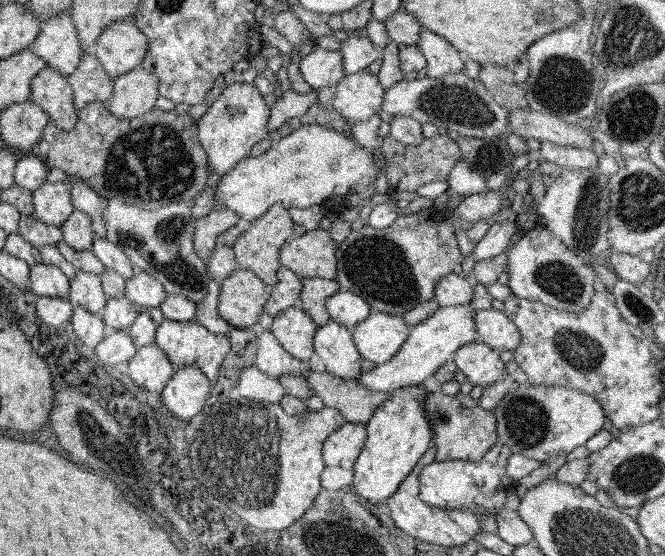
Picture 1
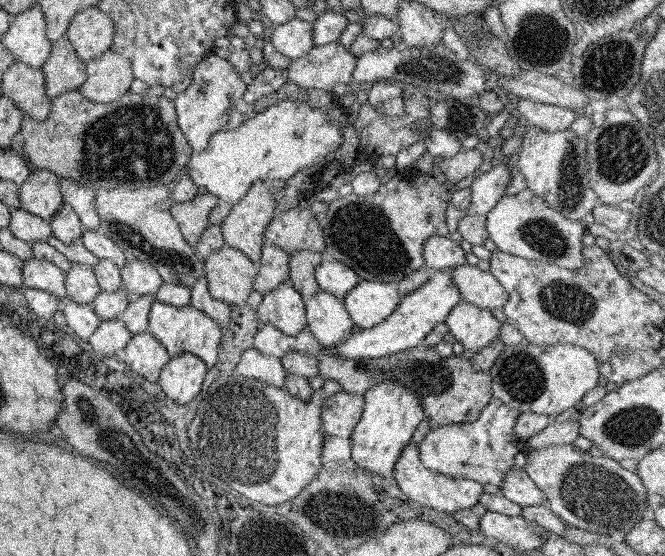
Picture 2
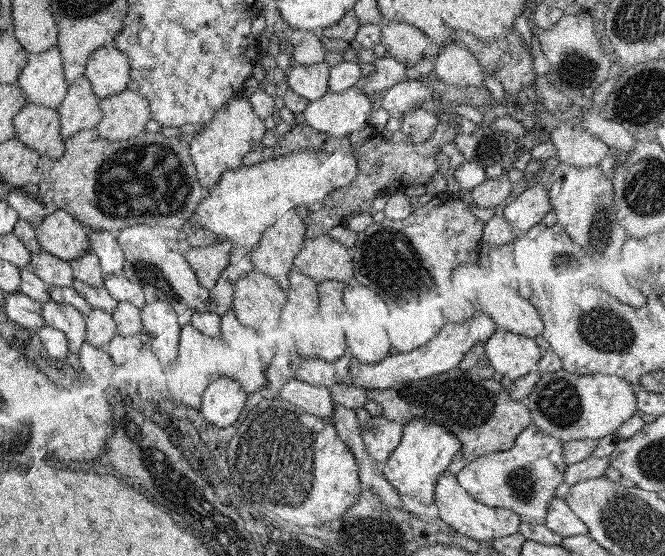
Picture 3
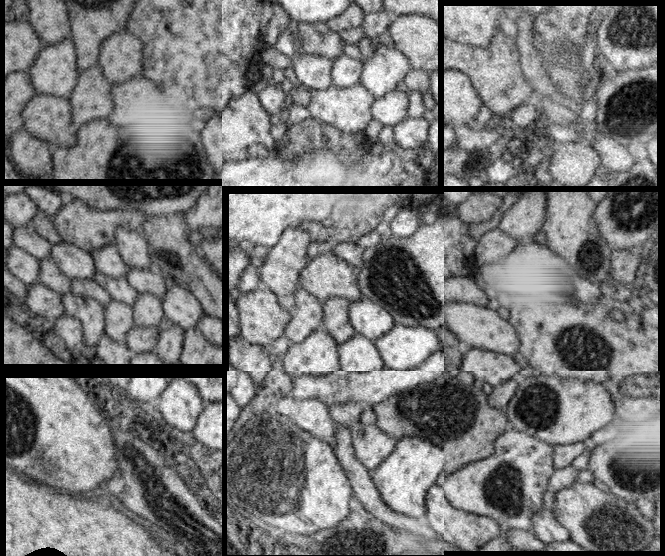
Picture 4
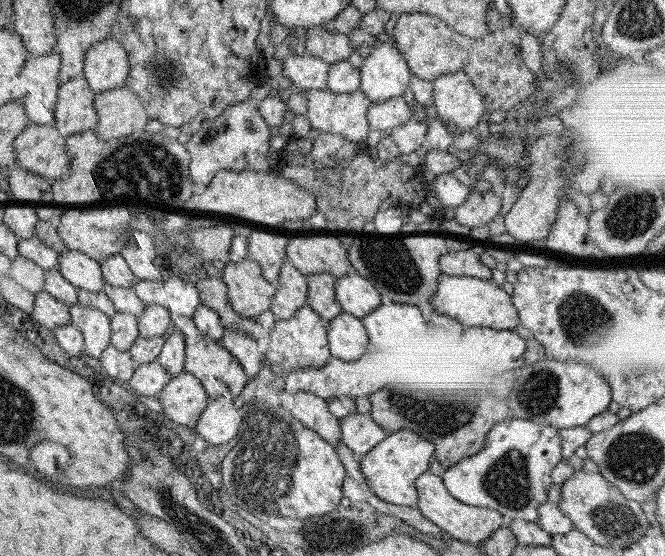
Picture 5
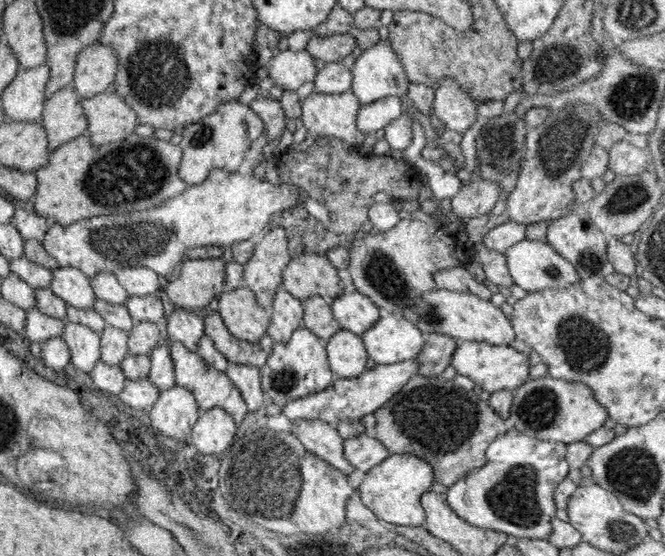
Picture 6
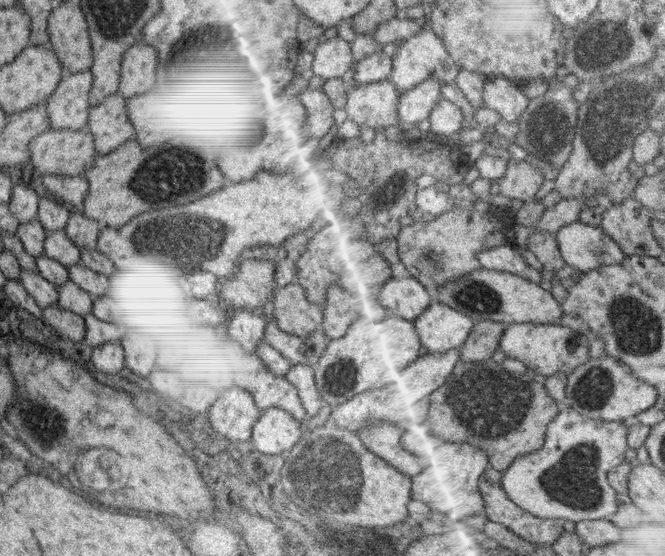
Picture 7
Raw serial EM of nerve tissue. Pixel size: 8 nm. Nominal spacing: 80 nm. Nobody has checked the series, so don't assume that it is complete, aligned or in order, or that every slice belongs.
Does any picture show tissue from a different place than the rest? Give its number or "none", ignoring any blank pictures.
none

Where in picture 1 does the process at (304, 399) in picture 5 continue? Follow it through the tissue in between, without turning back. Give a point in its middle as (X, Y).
(253, 384)

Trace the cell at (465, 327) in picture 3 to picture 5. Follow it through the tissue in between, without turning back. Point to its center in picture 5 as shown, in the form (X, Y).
(361, 379)

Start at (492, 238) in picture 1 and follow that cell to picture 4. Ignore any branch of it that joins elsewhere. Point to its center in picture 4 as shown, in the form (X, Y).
(524, 220)

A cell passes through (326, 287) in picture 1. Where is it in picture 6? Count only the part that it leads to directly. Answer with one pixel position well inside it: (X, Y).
(318, 313)

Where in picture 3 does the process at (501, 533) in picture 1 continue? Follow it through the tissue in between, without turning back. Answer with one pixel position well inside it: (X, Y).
(561, 520)

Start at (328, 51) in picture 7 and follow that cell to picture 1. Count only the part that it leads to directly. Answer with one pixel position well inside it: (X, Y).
(323, 69)

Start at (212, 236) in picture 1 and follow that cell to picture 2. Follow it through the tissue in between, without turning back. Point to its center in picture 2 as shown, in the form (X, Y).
(192, 216)

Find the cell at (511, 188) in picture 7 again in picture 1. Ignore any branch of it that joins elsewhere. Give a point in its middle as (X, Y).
(478, 208)

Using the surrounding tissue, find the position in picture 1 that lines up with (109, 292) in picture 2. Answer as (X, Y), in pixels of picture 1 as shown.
(119, 310)

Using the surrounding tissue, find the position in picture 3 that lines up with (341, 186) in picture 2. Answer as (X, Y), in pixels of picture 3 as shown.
(372, 211)

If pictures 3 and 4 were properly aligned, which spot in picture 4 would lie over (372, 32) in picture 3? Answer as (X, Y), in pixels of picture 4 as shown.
(379, 23)

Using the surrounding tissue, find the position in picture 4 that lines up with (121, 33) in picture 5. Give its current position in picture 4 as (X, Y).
(131, 27)

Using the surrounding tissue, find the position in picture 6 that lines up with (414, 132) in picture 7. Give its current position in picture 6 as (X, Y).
(368, 149)

